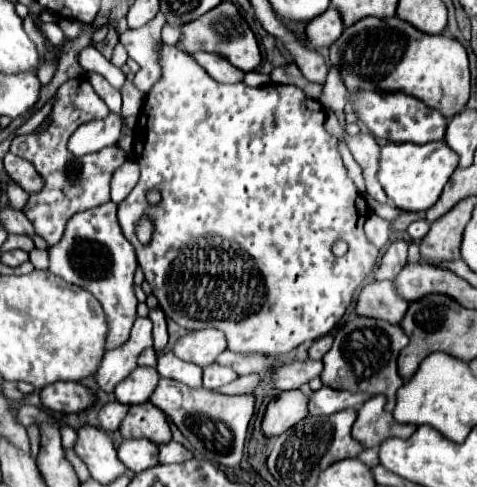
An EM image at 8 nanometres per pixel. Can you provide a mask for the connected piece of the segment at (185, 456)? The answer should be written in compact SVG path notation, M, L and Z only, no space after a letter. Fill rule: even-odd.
M170 440L168 444L160 444L160 464L174 464L174 462L186 462L192 458L192 452L186 450L182 444Z

